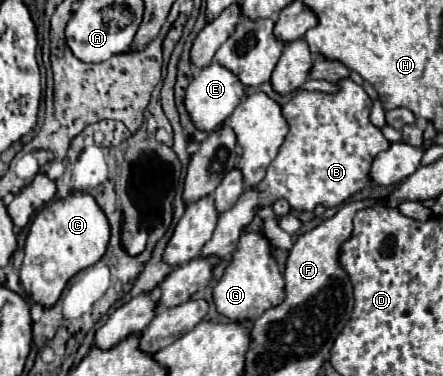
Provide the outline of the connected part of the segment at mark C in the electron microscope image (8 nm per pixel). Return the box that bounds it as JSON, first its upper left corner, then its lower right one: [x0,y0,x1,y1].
[19,190,109,306]

